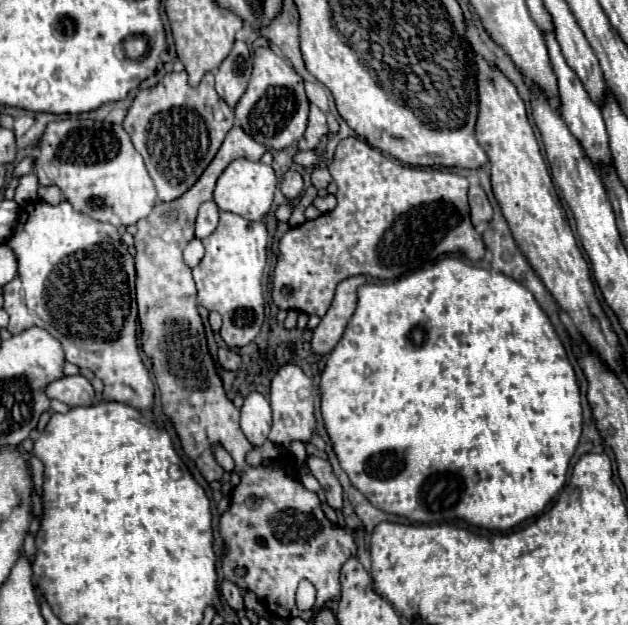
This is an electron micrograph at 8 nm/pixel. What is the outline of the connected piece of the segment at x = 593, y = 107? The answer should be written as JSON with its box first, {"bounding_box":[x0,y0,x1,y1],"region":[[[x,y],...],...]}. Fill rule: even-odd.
{"bounding_box":[544,31,612,167],"region":[[[552,31],[544,33],[544,45],[548,49],[548,55],[550,55],[550,63],[552,63],[552,69],[554,69],[554,75],[558,79],[558,101],[560,101],[560,115],[562,119],[566,121],[568,129],[572,131],[572,135],[582,143],[588,159],[600,167],[604,163],[612,163],[610,159],[610,149],[608,149],[608,135],[606,135],[606,127],[604,127],[604,119],[602,119],[602,113],[600,113],[600,107],[592,101],[592,97],[588,95],[588,91],[584,89],[582,81],[578,79],[578,75],[574,73],[574,69],[566,63],[562,51],[560,51],[560,45],[556,41],[556,35]]]}

